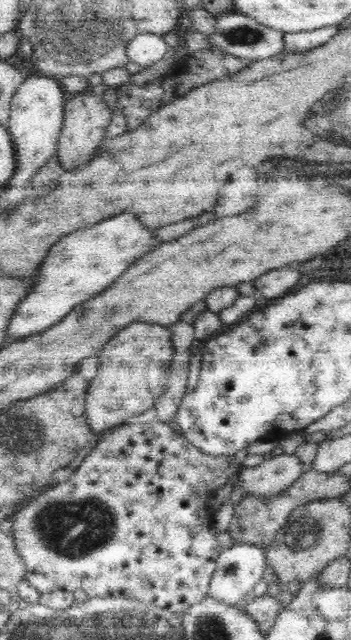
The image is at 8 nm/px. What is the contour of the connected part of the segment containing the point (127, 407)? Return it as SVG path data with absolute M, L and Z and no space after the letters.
M129 324L117 336L113 336L103 350L99 352L99 370L97 376L89 384L87 402L85 402L85 416L87 424L94 433L107 432L126 424L132 416L145 412L156 403L160 397L161 382L157 382L157 366L159 376L169 378L170 363L173 360L174 350L171 346L171 332L159 324Z

